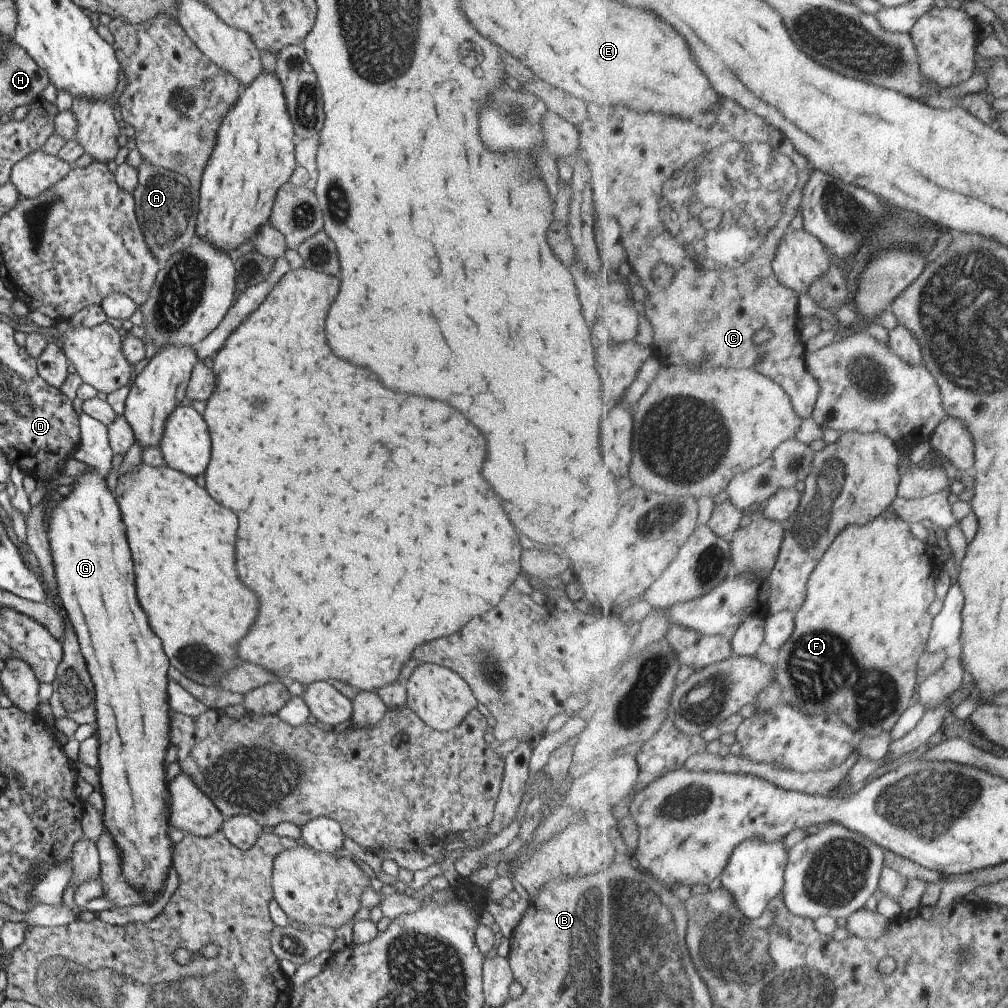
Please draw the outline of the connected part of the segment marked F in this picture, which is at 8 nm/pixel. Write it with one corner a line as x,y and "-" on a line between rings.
891,508
878,516
873,522
861,525
849,525
829,547
819,566
813,571
808,582
808,598
796,613
796,627
791,638
778,651
778,660
774,665
775,680
782,688
782,703
794,706
809,716
837,713
855,733
864,736
880,737
893,730
903,712
913,704
915,688
921,680
918,678
917,665
921,655
927,650
927,642
932,634
934,616
930,613
935,600
935,578
930,558
923,558
927,552
927,543
911,534
909,523
903,520

